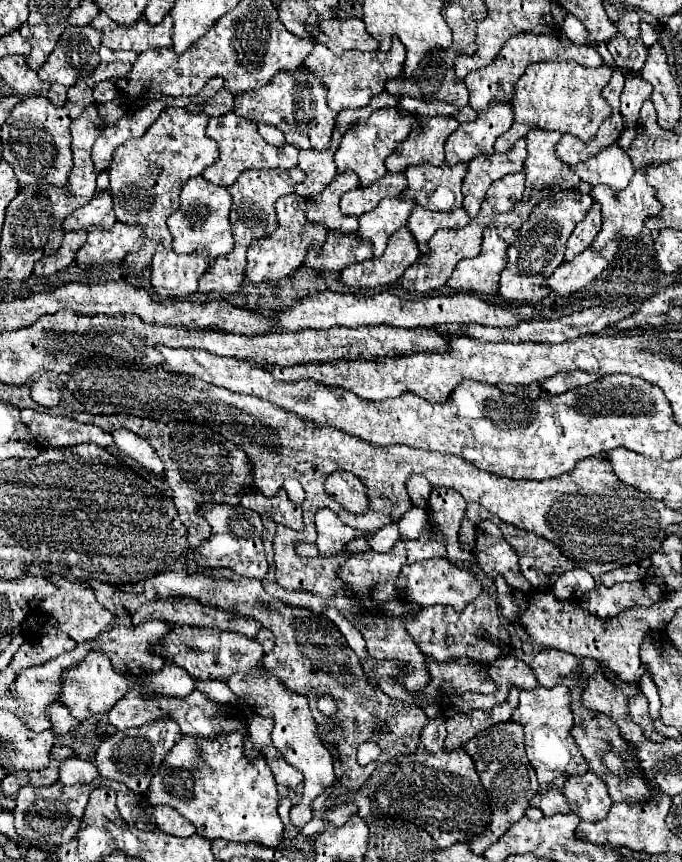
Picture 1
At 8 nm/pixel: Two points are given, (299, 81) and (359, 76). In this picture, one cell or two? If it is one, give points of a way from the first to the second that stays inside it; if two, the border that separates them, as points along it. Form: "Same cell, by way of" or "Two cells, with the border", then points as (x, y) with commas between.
Two cells, with the border (302, 66), (320, 78), (322, 84), (326, 87), (329, 107), (338, 114)

